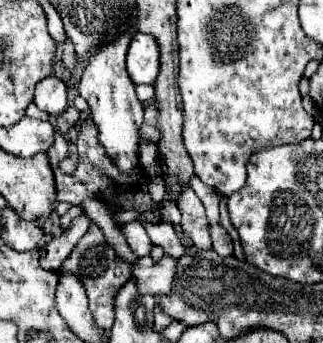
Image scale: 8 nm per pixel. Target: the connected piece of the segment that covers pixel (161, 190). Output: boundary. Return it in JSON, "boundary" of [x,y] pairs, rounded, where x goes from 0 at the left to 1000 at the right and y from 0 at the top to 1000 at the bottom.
{"boundary":[[[498,513],[471,522],[461,542],[461,566],[480,592],[498,592],[511,571],[514,534]]]}

